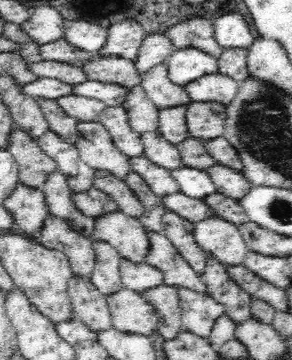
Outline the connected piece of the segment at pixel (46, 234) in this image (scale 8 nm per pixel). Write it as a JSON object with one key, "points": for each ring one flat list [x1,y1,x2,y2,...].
{"points":[[48,214,40,229,40,245,60,250,68,256,71,270,78,277,92,275,95,265,94,239,71,228,63,218]]}

